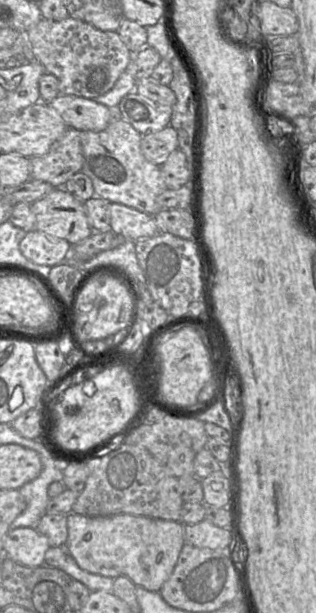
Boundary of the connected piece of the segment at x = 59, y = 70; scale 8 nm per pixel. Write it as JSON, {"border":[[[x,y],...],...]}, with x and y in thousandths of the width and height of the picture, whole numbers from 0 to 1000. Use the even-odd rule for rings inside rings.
{"border":[[[215,26],[190,34],[133,29],[82,52],[111,98],[187,134],[187,155],[301,162],[342,150],[402,111],[418,86],[370,51],[323,51]]]}

